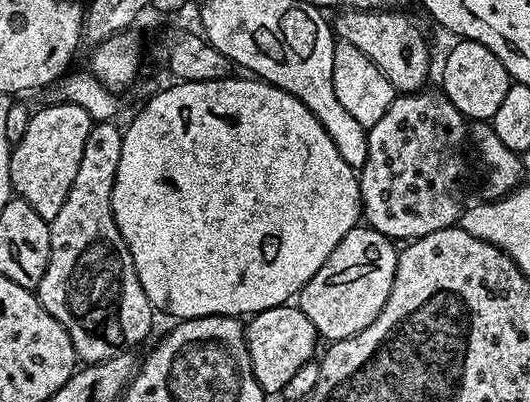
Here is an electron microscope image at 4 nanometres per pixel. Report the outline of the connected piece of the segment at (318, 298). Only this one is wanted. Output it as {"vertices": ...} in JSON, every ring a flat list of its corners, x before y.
{"vertices":[[357,225,352,231,345,233,345,237,341,237,337,249,329,253,325,265,321,265,321,269,317,269,317,273,313,273,311,280,303,286,297,296,297,306,305,313,305,317,309,317,309,321,313,321,316,331,324,340,353,337,361,329,365,329,375,319,375,315,381,313,385,301,389,301,389,289,398,260,399,251,392,240,386,239,372,227]]}

